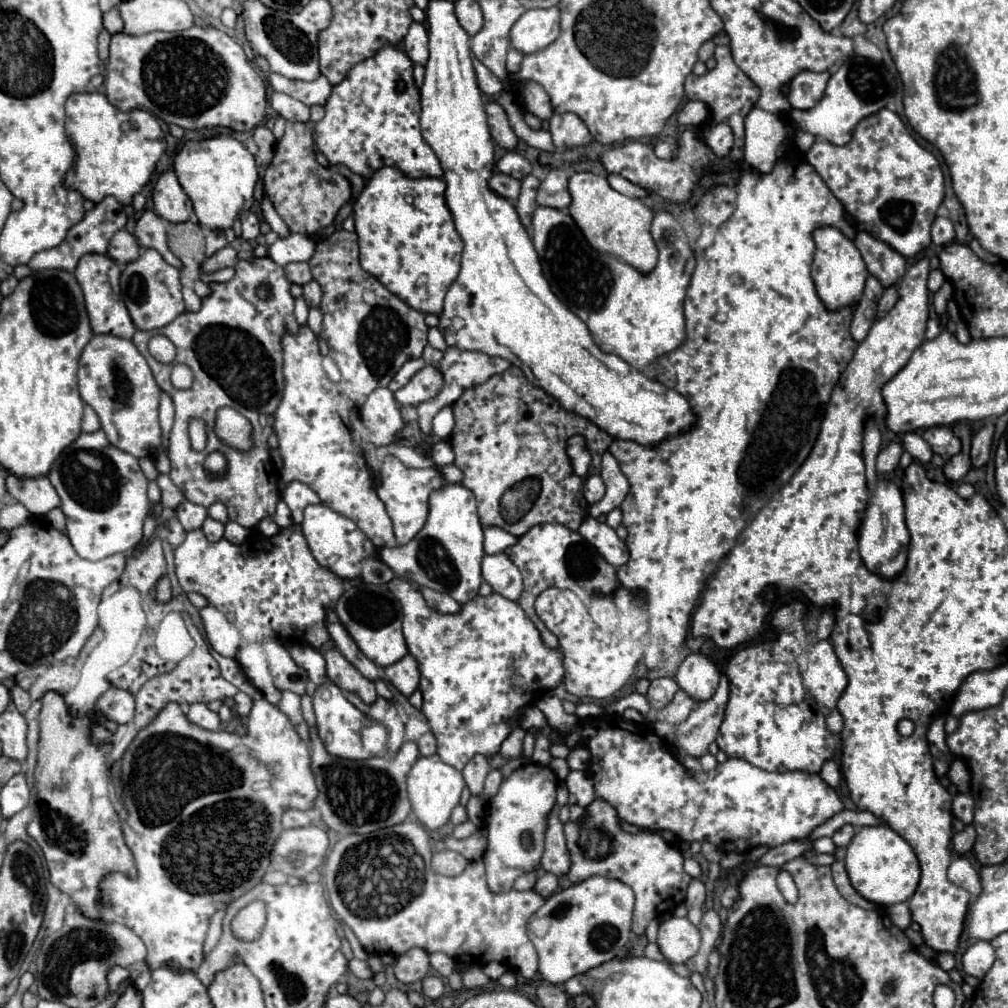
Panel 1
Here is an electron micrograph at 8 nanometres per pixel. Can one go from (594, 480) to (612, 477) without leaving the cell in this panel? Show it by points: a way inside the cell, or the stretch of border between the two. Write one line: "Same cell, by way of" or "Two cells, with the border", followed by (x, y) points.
Two cells, with the border (590, 504), (598, 503), (603, 498), (603, 495), (605, 495), (606, 487), (603, 483), (603, 480), (601, 479), (600, 474)

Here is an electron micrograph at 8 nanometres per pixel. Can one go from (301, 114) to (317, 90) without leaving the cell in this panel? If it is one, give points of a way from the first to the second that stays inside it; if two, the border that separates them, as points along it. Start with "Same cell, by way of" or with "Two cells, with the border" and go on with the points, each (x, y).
Two cells, with the border (271, 91), (286, 93), (287, 95), (290, 95), (291, 97), (294, 97), (295, 99), (302, 101), (303, 103), (305, 103), (305, 105), (310, 106)

